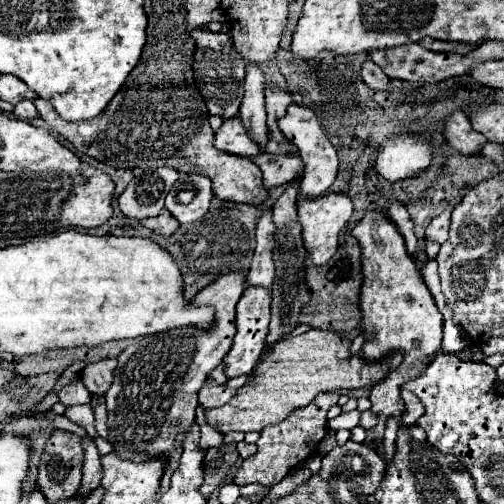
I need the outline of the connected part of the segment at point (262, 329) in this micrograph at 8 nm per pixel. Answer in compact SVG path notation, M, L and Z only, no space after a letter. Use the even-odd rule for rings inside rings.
M248 287L244 291L244 297L238 301L236 307L236 337L234 343L230 347L230 351L226 353L226 357L222 359L222 363L226 365L226 377L238 377L238 375L248 375L252 373L252 367L258 363L262 349L264 349L264 337L268 333L268 323L270 323L270 291L266 287Z

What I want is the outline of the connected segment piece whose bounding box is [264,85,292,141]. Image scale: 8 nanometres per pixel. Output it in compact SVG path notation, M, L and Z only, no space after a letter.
M266 85L264 89L266 95L266 111L268 111L268 129L270 129L270 139L274 141L284 141L282 131L278 129L278 119L284 117L286 107L292 103L292 95L278 85Z

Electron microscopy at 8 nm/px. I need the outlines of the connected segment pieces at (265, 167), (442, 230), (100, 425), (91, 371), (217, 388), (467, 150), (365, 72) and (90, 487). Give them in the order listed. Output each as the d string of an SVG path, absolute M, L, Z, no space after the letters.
M260 153L258 157L254 157L254 161L262 169L266 189L288 185L304 175L304 161L298 155Z
M450 211L440 213L438 217L432 219L432 223L426 229L426 239L428 241L436 241L436 243L444 243L448 241L448 225L450 225Z
M98 403L94 407L94 413L96 413L96 429L98 429L98 435L106 439L106 405L104 403Z
M104 359L100 363L90 363L86 365L86 369L82 371L82 383L86 385L86 389L94 395L104 395L112 381L114 381L114 369L116 369L118 361L116 359Z
M206 381L204 387L202 387L200 393L198 393L198 401L200 401L200 405L202 405L204 409L222 407L236 391L238 391L238 389L230 389L228 385L226 385L226 389L224 389L224 385L214 385L212 381Z
M454 111L454 115L448 117L444 137L462 155L480 155L482 147L488 141L472 127L472 121L464 111Z
M366 61L364 67L362 67L362 79L364 83L374 89L374 91L388 91L390 89L390 77L374 63L374 61Z
M82 439L84 451L86 451L86 461L84 461L84 475L82 475L82 485L76 493L76 497L86 497L90 491L94 491L100 485L102 479L102 465L100 465L100 455L92 439Z

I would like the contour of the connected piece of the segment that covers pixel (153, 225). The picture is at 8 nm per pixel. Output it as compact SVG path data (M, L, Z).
M162 209L158 217L144 219L144 221L140 221L140 223L142 223L144 227L152 229L154 233L162 233L162 235L172 235L172 233L180 227L180 223L172 217L172 213L168 213L168 209Z

